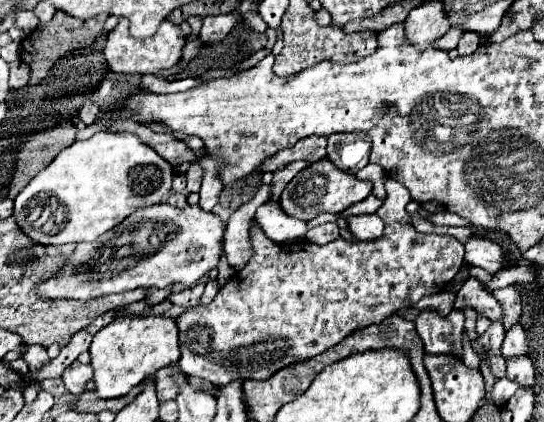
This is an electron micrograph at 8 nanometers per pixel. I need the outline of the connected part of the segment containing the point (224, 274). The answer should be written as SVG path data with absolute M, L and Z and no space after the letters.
M223 251L220 257L220 261L218 264L218 288L221 289L233 275L235 275L235 271L231 269L231 267L228 264L227 257L225 252Z

